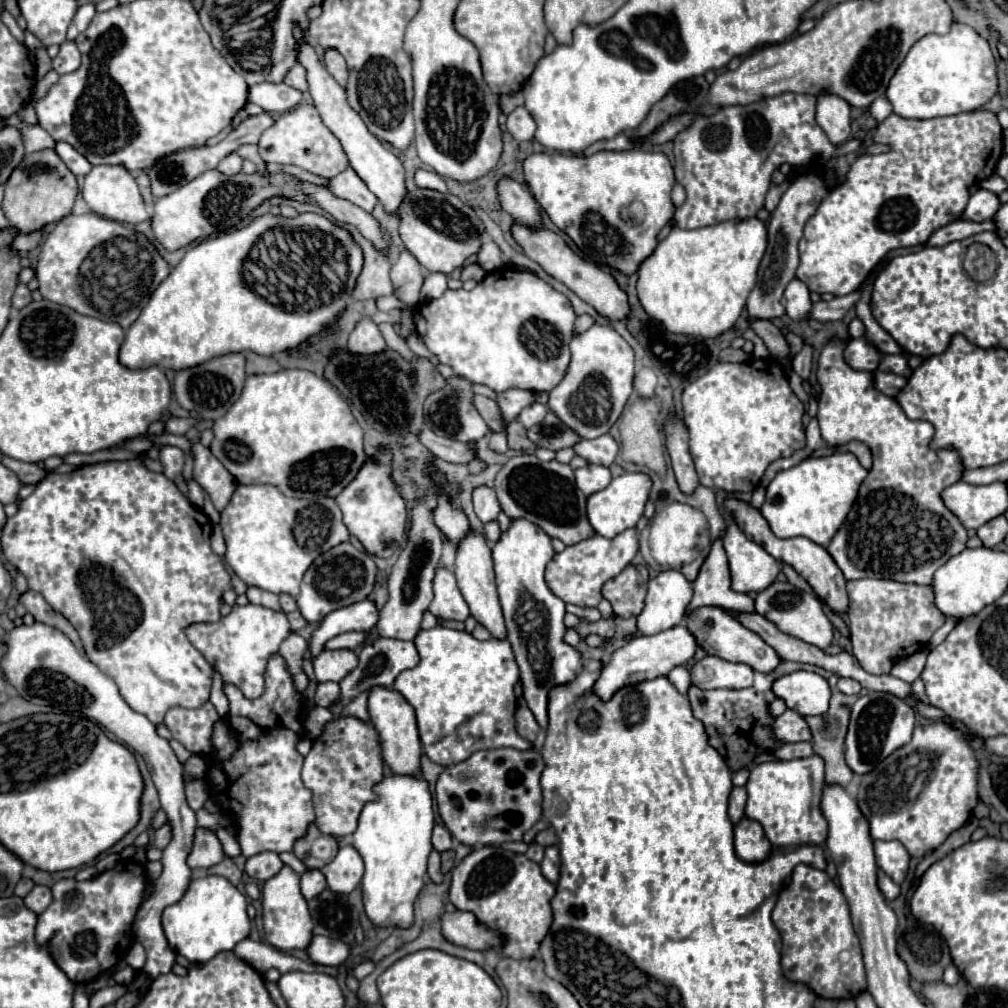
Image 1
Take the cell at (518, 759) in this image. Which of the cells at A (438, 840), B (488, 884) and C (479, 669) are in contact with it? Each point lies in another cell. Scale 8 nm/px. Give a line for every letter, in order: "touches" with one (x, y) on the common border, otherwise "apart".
A: touches (449, 833)
B: touches (487, 845)
C: touches (490, 749)

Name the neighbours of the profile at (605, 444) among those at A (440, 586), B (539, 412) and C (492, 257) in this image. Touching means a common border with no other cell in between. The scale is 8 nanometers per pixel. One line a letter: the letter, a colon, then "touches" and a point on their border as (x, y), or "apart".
A: apart
B: apart
C: apart

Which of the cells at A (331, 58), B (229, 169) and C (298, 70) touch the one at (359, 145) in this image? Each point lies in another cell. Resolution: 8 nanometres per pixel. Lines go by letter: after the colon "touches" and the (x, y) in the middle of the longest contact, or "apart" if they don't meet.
A: touches (329, 72)
B: apart
C: touches (306, 74)

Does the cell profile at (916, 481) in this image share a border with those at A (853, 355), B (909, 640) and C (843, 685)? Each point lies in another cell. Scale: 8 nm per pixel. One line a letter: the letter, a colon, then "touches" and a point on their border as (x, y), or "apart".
A: touches (850, 365)
B: touches (889, 579)
C: apart

